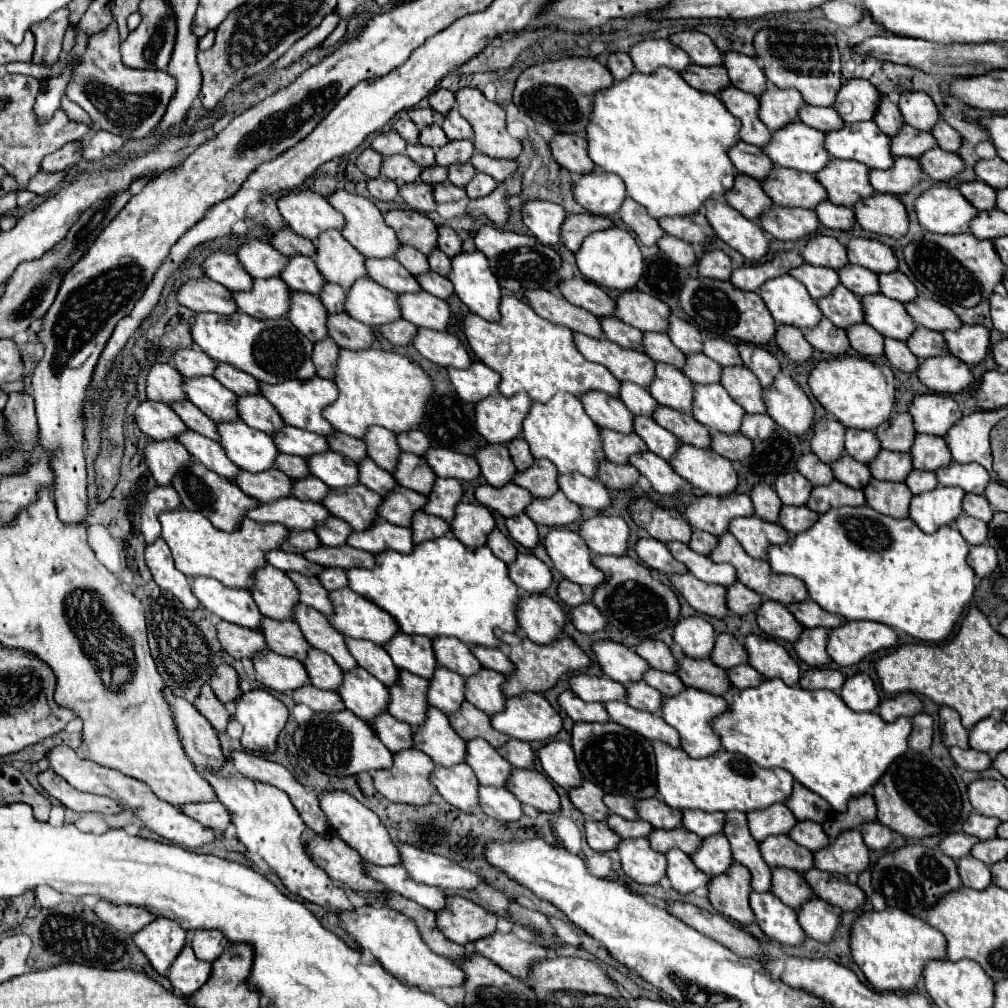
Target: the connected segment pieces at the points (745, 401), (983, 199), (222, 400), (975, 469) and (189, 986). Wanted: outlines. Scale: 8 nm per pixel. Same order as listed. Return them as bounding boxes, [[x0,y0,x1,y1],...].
[[721,366,765,414],[959,180,995,210],[181,376,237,420],[935,462,991,494],[169,944,211,996]]

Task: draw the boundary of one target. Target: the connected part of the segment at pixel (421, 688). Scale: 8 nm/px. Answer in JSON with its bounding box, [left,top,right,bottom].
[387,670,429,728]

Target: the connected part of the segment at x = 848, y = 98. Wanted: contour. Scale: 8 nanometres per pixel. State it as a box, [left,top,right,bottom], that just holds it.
[833,78,881,122]

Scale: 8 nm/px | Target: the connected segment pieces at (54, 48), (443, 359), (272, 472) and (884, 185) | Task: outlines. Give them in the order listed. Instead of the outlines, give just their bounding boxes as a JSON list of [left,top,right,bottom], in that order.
[[31,8,69,64],[413,328,471,368],[233,468,291,502],[869,156,921,194]]

